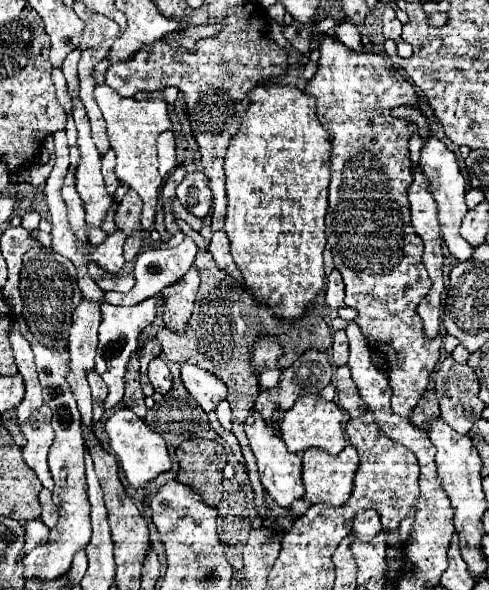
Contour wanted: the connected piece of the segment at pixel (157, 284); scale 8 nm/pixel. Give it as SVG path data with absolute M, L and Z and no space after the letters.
M185 237L183 243L179 243L173 249L153 249L153 251L145 251L137 255L137 265L135 265L135 287L129 293L115 293L115 291L105 291L105 301L109 301L111 305L137 305L141 301L145 301L147 297L157 295L161 289L169 287L171 283L175 283L177 279L181 279L185 275L185 271L191 269L193 261L197 255L197 245L191 237Z

